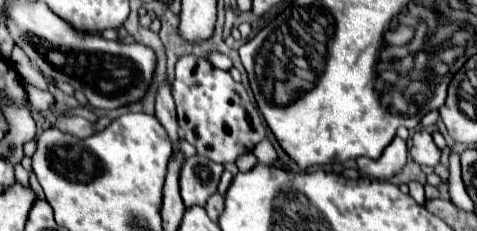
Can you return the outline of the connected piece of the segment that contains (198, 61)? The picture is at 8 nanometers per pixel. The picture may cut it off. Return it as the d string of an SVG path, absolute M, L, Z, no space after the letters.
M184 55L178 59L172 97L176 101L180 135L196 147L200 157L214 163L234 163L266 137L266 123L244 85L236 83L228 71L216 69L202 57Z

